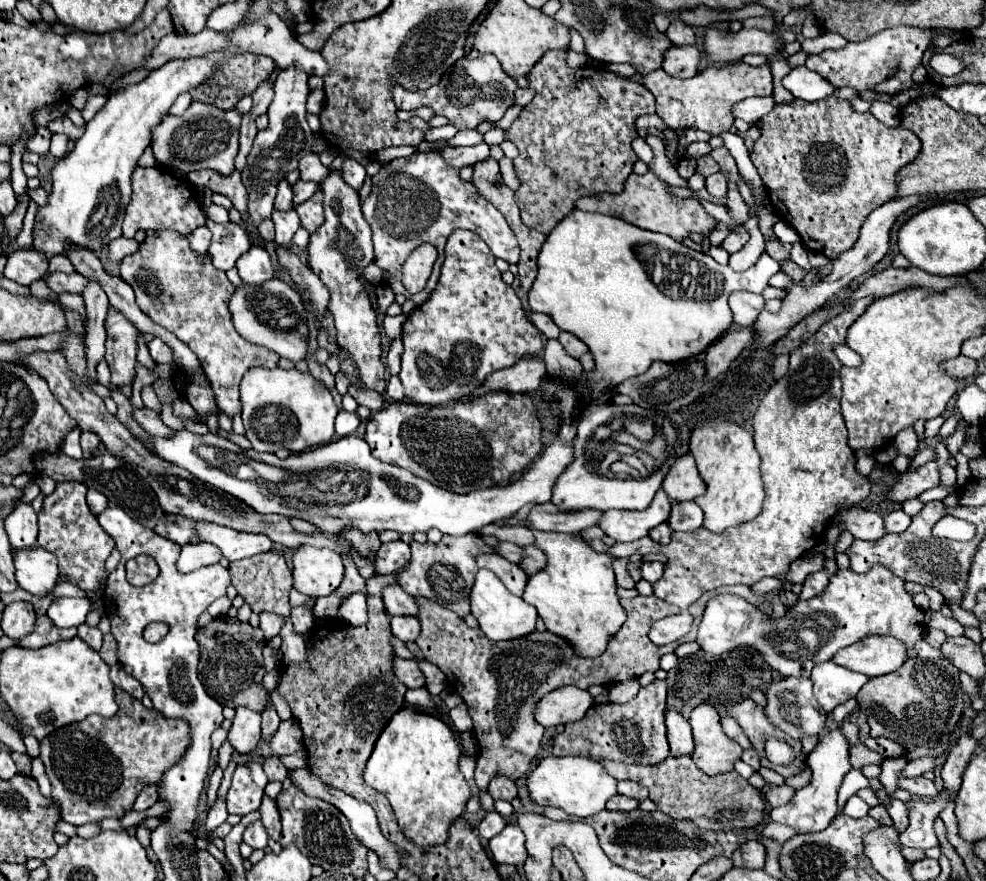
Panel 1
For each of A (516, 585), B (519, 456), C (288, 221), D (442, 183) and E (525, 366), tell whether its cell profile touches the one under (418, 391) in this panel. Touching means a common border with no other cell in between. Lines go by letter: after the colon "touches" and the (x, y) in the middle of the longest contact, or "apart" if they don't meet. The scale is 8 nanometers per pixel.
A: apart
B: touches (436, 405)
C: apart
D: touches (443, 255)
E: touches (499, 369)

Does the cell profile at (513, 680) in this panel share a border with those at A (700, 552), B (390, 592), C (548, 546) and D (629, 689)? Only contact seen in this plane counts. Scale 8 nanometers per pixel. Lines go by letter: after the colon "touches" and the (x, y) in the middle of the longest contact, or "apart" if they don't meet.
A: touches (663, 600)
B: touches (415, 606)
C: touches (607, 641)
D: touches (622, 681)

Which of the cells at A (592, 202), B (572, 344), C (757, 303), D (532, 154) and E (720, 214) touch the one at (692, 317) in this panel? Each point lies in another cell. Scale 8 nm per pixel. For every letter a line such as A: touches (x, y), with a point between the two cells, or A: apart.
A: touches (630, 223)
B: touches (578, 338)
C: touches (735, 291)
D: touches (560, 220)
E: apart

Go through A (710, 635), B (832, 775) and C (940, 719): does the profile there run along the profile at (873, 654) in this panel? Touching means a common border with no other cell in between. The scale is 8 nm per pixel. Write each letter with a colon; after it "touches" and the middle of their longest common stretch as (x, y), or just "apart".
A: touches (871, 635)
B: apart
C: touches (891, 671)

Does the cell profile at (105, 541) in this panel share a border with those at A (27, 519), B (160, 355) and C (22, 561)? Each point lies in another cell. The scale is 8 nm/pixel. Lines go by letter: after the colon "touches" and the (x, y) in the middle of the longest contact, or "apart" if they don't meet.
A: touches (37, 528)
B: apart
C: touches (51, 554)

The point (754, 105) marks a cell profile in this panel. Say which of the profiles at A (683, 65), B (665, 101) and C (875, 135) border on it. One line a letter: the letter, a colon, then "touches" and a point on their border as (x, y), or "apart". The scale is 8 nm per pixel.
A: apart
B: touches (745, 99)
C: touches (766, 114)

